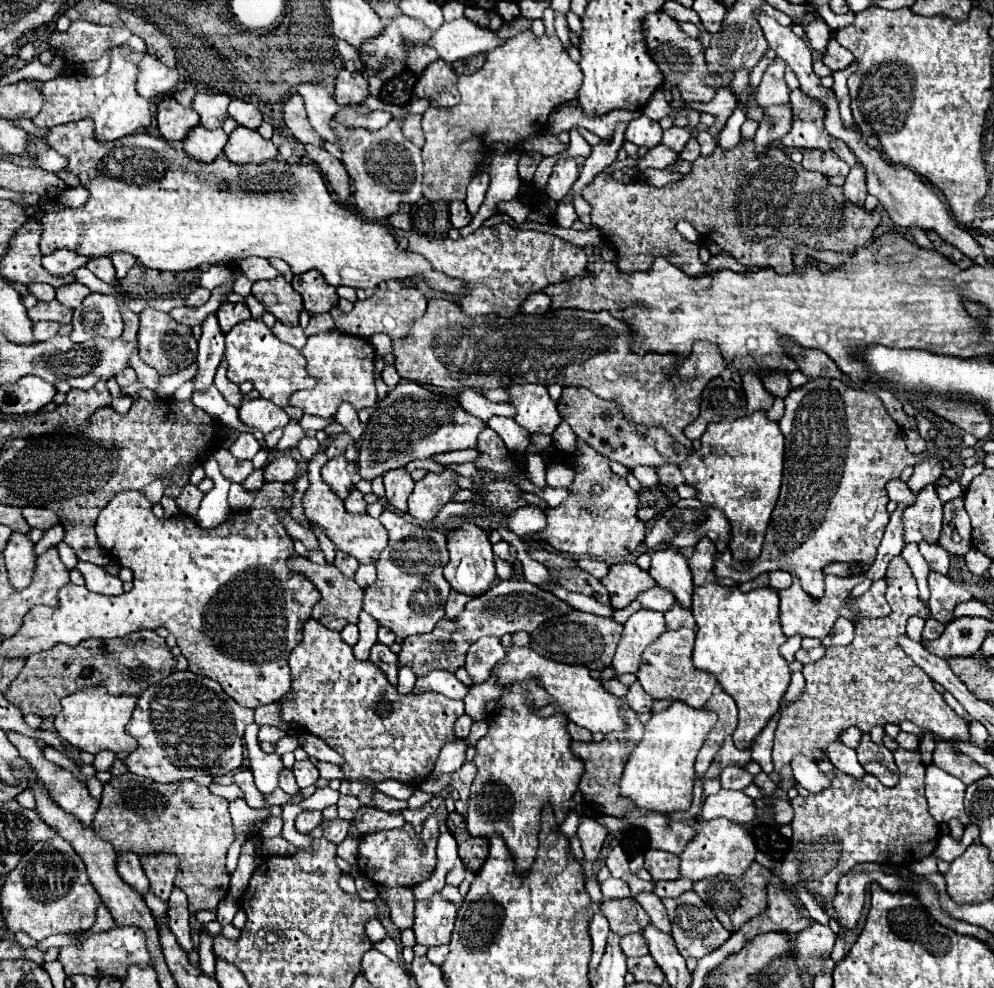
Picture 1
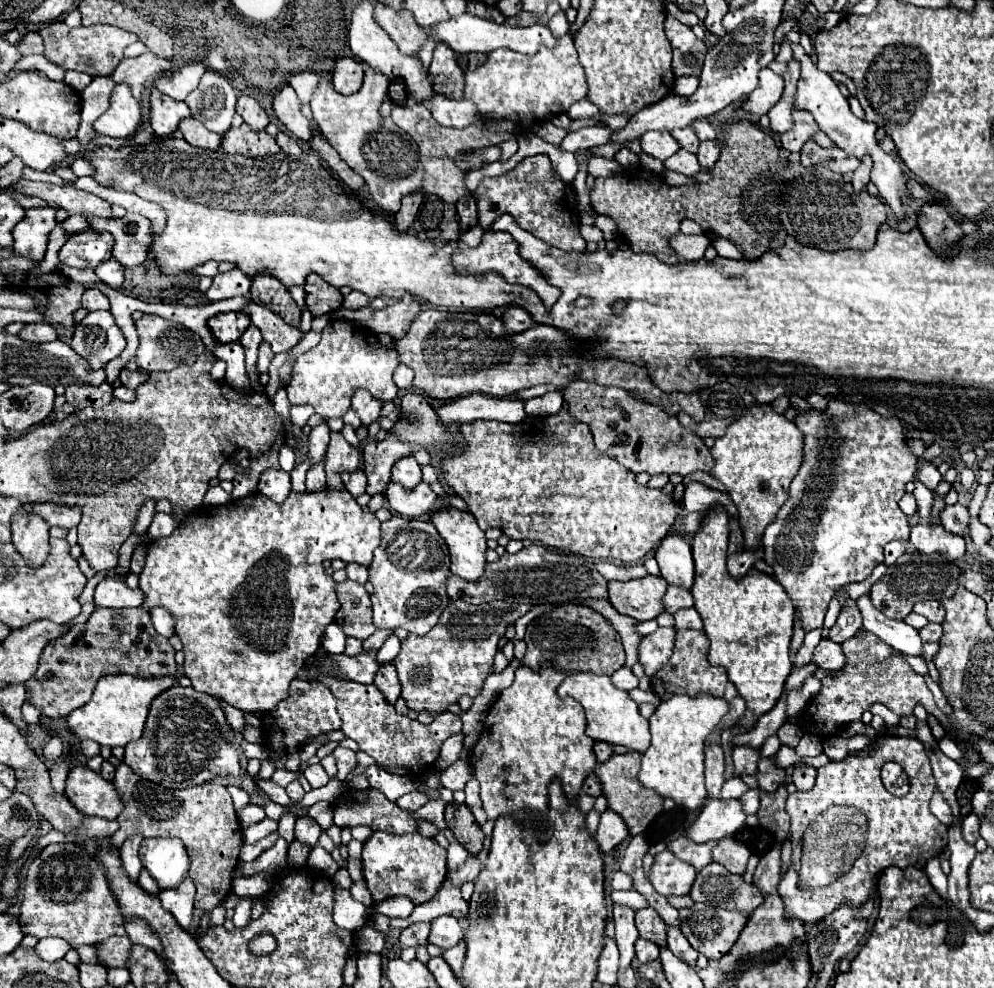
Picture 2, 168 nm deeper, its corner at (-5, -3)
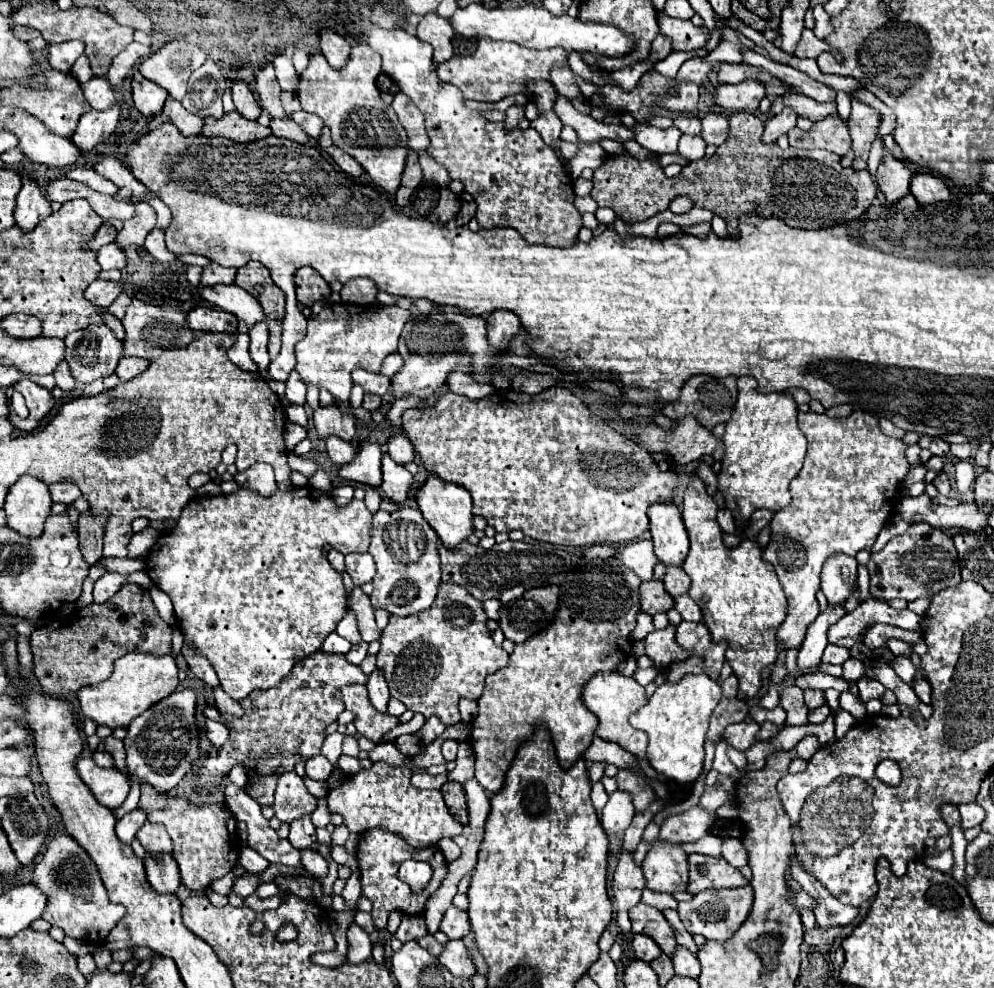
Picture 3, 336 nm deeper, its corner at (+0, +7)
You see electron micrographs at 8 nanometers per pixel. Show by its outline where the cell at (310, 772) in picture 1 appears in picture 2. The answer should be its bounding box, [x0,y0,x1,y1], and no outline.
[304,764,330,788]

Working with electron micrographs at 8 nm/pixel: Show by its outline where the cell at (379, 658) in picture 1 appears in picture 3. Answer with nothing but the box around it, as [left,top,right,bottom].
[367,668,389,712]

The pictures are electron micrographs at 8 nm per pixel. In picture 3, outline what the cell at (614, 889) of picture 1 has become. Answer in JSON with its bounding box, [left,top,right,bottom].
[641,888,677,910]

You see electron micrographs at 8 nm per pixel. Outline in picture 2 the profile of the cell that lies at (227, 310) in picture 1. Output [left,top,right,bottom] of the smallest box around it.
[208,312,250,344]

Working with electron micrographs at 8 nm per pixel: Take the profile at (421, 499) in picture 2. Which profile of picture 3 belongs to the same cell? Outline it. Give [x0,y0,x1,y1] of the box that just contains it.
[381,454,413,504]

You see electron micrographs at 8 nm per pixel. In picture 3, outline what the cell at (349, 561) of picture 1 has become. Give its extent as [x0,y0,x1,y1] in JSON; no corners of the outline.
[345,554,375,586]

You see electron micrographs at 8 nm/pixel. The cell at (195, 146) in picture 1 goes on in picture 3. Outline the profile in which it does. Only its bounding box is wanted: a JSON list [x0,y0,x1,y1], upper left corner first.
[163,98,203,136]

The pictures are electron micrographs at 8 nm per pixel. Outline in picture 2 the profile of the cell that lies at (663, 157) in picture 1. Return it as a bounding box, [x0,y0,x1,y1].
[664,150,702,176]

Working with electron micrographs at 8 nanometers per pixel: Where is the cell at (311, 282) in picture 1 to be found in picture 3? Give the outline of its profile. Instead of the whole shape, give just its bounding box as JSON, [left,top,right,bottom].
[295,266,331,306]

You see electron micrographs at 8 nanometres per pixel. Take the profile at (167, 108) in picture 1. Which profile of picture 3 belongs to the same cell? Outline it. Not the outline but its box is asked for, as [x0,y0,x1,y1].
[133,72,167,116]

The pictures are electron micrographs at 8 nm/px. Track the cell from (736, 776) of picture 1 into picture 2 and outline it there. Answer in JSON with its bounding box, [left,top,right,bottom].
[732,746,760,774]

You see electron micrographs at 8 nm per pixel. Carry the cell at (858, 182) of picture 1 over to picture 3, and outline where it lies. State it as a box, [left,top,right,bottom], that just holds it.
[849,96,879,170]

